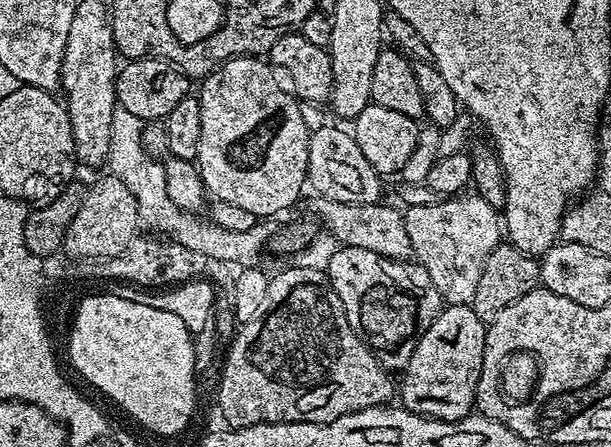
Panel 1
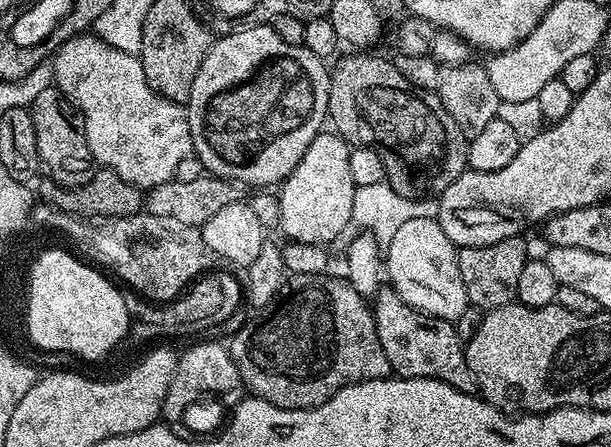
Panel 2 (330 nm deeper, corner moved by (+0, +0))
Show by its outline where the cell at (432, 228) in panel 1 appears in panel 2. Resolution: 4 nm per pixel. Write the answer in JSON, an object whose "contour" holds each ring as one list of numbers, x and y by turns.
{"contour":[[410,218,410,222,406,222,395,232,394,238,390,238,386,246,386,280,410,306,443,320,455,322,470,307,466,286,462,286,462,273,458,270,457,246,450,242,450,238,446,238,446,230,442,230,439,219]]}

